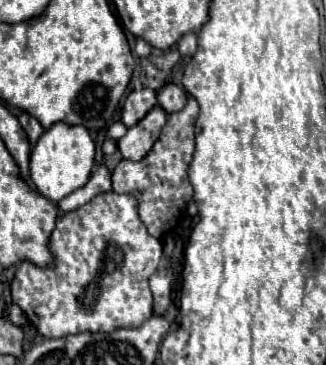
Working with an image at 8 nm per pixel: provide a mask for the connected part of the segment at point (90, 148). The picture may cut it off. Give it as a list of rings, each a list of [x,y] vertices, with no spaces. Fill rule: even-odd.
[[[63,122],[53,124],[31,150],[31,184],[39,194],[51,202],[59,202],[77,188],[83,188],[91,176],[95,162],[95,144],[83,126],[67,126]]]

